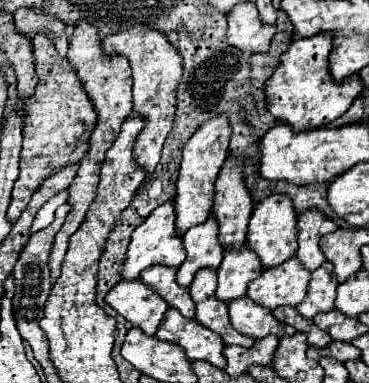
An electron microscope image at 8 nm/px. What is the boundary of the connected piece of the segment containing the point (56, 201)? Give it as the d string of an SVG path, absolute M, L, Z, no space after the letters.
M63 189L63 191L57 193L55 197L51 197L51 199L37 211L35 221L33 221L31 229L29 229L29 235L37 233L37 231L41 231L41 229L45 229L45 227L49 227L51 221L55 219L55 209L57 209L59 205L63 205L63 203L67 201L67 197L69 197L69 191L67 191L67 189Z

